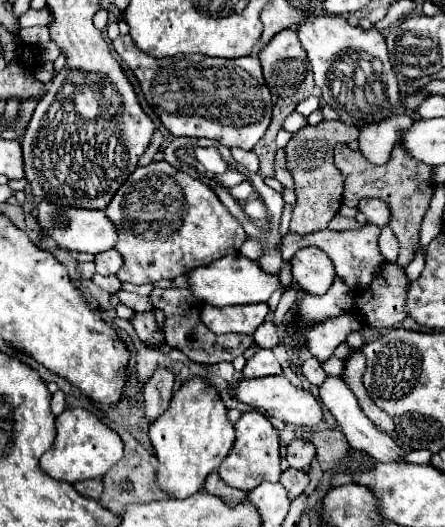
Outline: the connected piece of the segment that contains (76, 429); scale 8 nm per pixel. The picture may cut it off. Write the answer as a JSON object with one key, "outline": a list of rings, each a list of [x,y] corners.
{"outline":[[[68,409],[56,417],[56,441],[42,455],[40,467],[56,481],[84,481],[84,479],[100,479],[122,459],[122,439],[108,429],[96,415],[86,409]]]}

